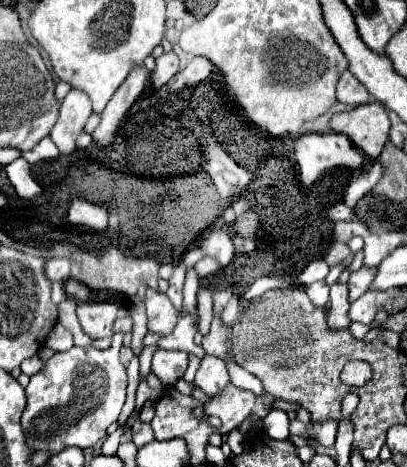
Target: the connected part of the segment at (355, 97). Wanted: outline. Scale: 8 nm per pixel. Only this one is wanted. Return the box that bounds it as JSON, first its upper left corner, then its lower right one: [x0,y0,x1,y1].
[338,71,372,105]

